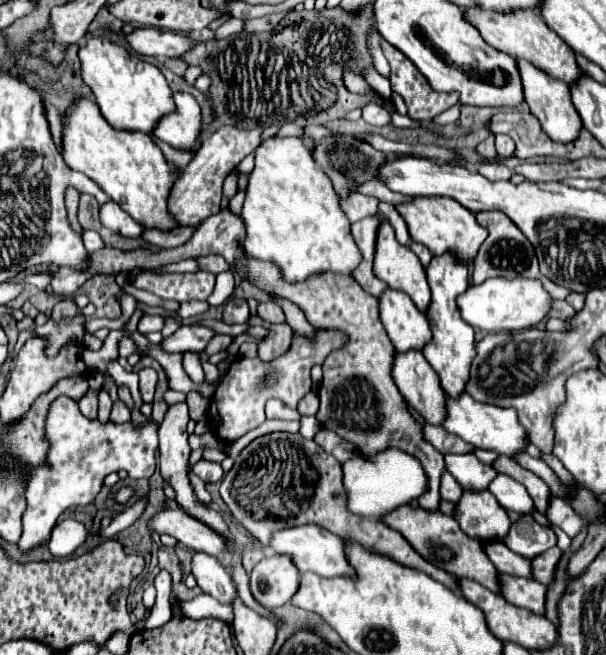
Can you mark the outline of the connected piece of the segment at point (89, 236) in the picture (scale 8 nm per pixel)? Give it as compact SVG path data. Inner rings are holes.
M83 231L83 245L87 251L95 251L95 249L103 247L103 241L101 241L99 233L95 233L95 231Z

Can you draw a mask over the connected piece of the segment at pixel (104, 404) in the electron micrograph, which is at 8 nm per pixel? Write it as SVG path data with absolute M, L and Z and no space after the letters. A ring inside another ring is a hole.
M102 389L98 395L98 419L101 423L106 423L109 420L109 415L113 406L113 401L109 393Z

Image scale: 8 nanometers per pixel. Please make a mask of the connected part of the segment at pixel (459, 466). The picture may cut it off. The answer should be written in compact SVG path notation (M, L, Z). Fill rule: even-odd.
M473 453L465 455L445 455L447 471L457 479L463 489L483 491L497 477L497 471L491 465L481 463Z

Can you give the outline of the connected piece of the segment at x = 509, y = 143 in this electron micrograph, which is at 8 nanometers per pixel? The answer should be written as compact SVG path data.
M497 135L495 137L495 147L497 147L499 157L511 157L515 153L515 143L507 135Z

